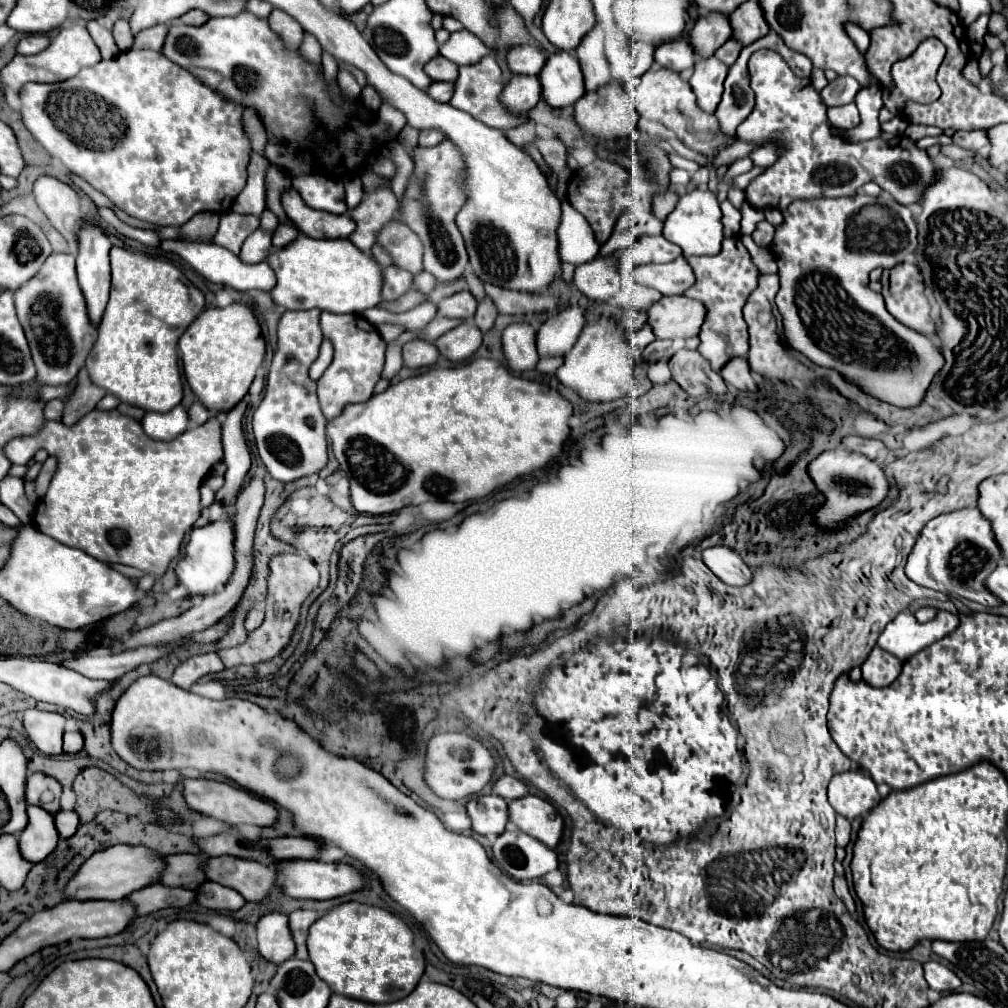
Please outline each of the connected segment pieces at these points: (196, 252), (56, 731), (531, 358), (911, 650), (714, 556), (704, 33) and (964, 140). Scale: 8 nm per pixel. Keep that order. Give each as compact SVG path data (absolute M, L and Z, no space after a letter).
M162 241L164 243L164 251L174 251L178 253L184 261L188 261L200 275L204 275L208 281L212 283L220 283L220 285L228 285L232 289L244 291L244 289L262 289L262 291L270 291L276 283L274 271L262 261L256 265L246 265L238 259L238 255L234 255L232 251L216 245L216 243L182 243L182 241Z
M38 709L24 711L24 729L28 739L42 751L44 755L60 755L62 753L62 733L66 717L60 713L46 713Z
M510 323L502 331L502 349L512 371L528 371L534 369L538 363L538 353L534 347L536 329L526 323Z
M904 611L892 619L878 637L878 647L896 655L898 659L908 659L910 655L922 651L930 643L942 639L958 627L958 617L948 611L938 611L936 619L920 623L912 613Z
M714 545L702 551L702 561L718 575L726 585L746 585L752 581L752 571L740 557L740 553L728 545Z
M708 13L706 17L700 17L694 27L688 33L690 43L694 43L694 51L698 51L700 59L706 59L714 55L718 47L722 47L732 35L728 17L720 13Z
M956 131L952 135L952 143L980 153L988 147L988 137L986 137L986 131Z

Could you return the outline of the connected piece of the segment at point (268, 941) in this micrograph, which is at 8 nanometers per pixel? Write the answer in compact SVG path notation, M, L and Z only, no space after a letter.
M282 913L264 915L258 925L258 951L264 959L280 965L294 955L294 937L288 925L288 917Z

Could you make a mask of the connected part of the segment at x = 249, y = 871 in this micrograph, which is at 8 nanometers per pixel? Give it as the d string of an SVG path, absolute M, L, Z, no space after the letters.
M206 857L200 867L206 873L206 879L236 889L246 901L266 899L276 881L270 867L238 857Z

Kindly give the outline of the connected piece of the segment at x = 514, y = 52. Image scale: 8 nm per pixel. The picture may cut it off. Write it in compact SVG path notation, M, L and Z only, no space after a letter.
M518 45L512 47L506 55L506 65L516 75L538 75L542 65L546 61L546 55L530 45Z

